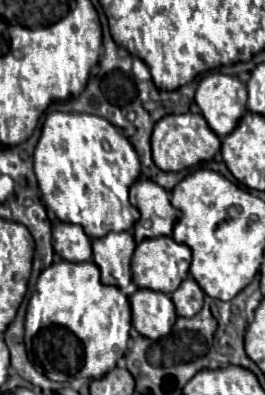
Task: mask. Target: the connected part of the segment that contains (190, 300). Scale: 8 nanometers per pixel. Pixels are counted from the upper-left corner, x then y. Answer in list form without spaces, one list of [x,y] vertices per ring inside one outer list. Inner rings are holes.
[[[187,278],[171,294],[171,298],[173,298],[173,304],[177,308],[177,314],[185,316],[185,318],[191,318],[201,310],[205,294],[203,294],[203,290],[197,286],[197,282],[193,278]]]

